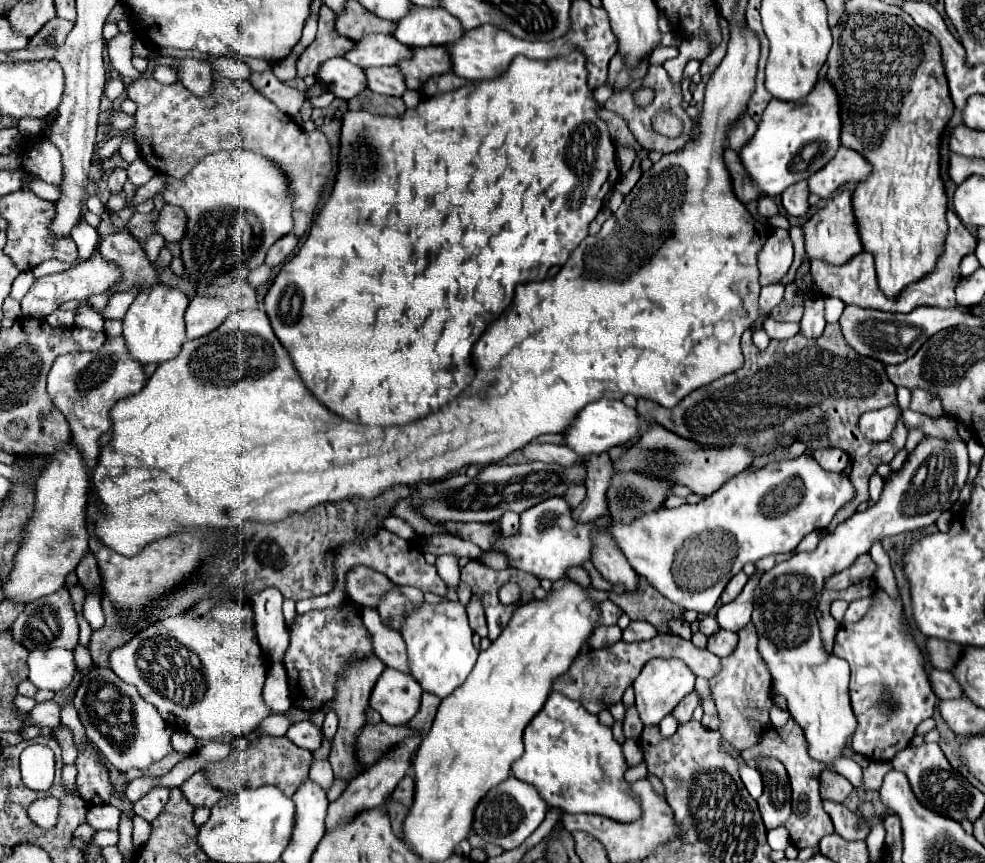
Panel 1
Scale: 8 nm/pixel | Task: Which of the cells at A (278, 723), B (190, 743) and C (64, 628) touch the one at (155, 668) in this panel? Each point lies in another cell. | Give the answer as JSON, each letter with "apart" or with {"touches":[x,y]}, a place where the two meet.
{"A":{"touches":[262,721]},"B":{"touches":[190,733]},"C":"apart"}

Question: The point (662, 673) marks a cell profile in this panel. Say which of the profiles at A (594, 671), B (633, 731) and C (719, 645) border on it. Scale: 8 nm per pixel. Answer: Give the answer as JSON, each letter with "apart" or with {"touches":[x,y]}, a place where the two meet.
{"A":{"touches":[667,657]},"B":{"touches":[638,715]},"C":"apart"}

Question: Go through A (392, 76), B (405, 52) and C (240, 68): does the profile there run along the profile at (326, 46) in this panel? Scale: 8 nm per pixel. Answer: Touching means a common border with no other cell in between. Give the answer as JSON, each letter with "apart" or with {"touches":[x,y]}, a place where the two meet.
{"A":"apart","B":{"touches":[351,49]},"C":"apart"}

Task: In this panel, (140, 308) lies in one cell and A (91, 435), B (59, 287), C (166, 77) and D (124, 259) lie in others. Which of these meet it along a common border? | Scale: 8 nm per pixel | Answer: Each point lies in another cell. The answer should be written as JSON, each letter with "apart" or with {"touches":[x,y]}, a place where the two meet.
{"A":{"touches":[128,352]},"B":"apart","C":"apart","D":{"touches":[149,287]}}

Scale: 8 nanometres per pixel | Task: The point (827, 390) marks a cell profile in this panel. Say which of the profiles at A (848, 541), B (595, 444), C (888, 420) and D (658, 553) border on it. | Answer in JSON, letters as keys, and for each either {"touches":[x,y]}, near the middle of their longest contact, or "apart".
{"A":{"touches":[841,523]},"B":{"touches":[637,413]},"C":{"touches":[875,410]},"D":{"touches":[847,504]}}

